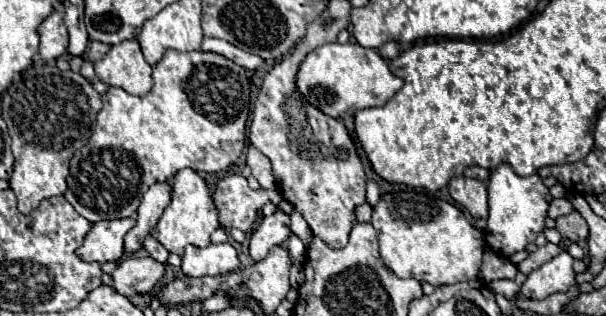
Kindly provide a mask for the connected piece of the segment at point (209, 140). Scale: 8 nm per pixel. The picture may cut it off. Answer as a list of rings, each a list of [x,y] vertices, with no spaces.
[[[168,50],[162,60],[154,66],[152,70],[152,80],[154,80],[154,86],[152,90],[142,96],[142,98],[136,98],[128,92],[124,92],[122,88],[114,88],[110,86],[106,94],[102,94],[102,110],[98,112],[98,122],[96,122],[96,128],[90,136],[90,140],[72,156],[70,160],[70,176],[68,176],[68,190],[64,192],[64,198],[76,208],[76,212],[80,216],[84,216],[88,222],[96,224],[96,222],[102,222],[102,220],[116,220],[116,218],[130,218],[136,214],[138,206],[140,206],[140,200],[144,196],[144,192],[150,188],[152,182],[164,182],[164,180],[170,180],[178,170],[184,170],[184,168],[192,168],[196,172],[222,172],[226,170],[230,164],[234,164],[242,150],[244,150],[244,144],[246,144],[246,118],[248,118],[248,112],[250,112],[250,84],[248,84],[248,78],[246,78],[246,72],[242,66],[234,64],[232,60],[220,56],[220,54],[214,54],[214,52],[202,52],[202,50],[194,50],[194,52],[178,52],[178,50]]]

